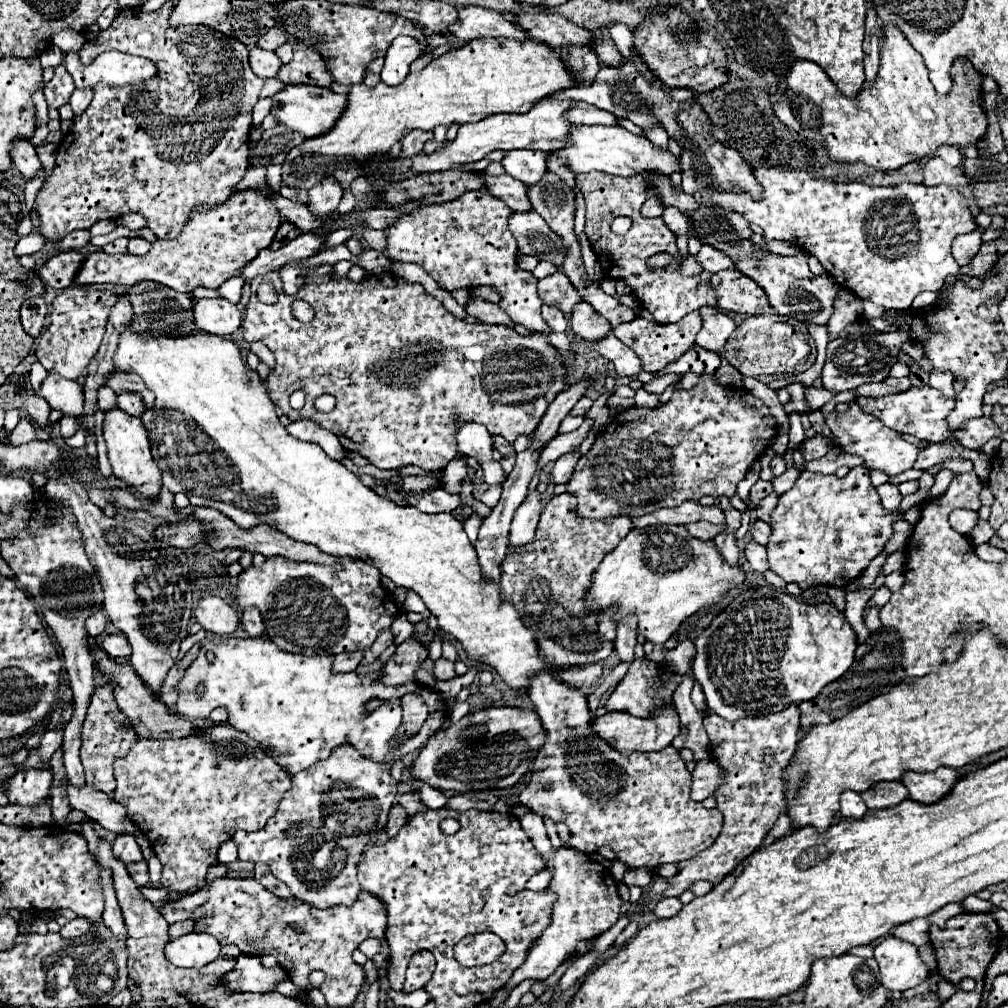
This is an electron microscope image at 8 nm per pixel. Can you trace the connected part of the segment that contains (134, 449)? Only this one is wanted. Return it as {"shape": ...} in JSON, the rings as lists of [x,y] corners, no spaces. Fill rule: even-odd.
{"shape":[[[113,408],[105,414],[105,424],[103,424],[103,438],[109,448],[109,460],[113,466],[113,474],[125,482],[125,486],[133,488],[141,498],[147,500],[157,500],[161,492],[161,470],[157,468],[153,456],[151,456],[151,442],[145,432],[145,426],[139,418],[133,418],[119,408]]]}

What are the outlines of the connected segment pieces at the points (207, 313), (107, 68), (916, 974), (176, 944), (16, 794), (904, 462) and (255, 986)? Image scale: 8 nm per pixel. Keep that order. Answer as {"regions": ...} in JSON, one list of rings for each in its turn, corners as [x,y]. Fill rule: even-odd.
{"regions":[[[[225,298],[199,300],[193,312],[197,330],[201,332],[209,332],[215,336],[229,336],[241,326],[241,312],[237,304],[231,304]]],[[[103,52],[87,66],[81,64],[79,54],[65,54],[65,68],[73,76],[77,88],[95,86],[99,82],[109,86],[121,86],[133,80],[145,80],[155,76],[153,62],[121,52]]],[[[887,936],[875,948],[875,960],[879,962],[881,984],[885,984],[887,990],[905,992],[929,976],[929,968],[919,958],[917,946],[895,936]]],[[[191,932],[177,940],[171,940],[167,944],[165,956],[169,958],[169,962],[181,968],[203,968],[205,964],[217,960],[219,952],[221,944],[217,942],[217,938],[209,934]]],[[[25,770],[3,782],[11,804],[21,806],[39,806],[39,802],[51,796],[51,770]]],[[[855,402],[849,404],[849,410],[845,414],[827,414],[825,416],[835,440],[841,442],[843,450],[849,454],[857,454],[865,460],[865,466],[869,470],[881,470],[885,474],[901,474],[905,470],[909,470],[913,466],[913,462],[917,460],[917,454],[921,452],[915,444],[909,444],[901,438],[901,434],[893,432],[891,428],[885,428],[885,424],[881,424],[875,416],[869,416],[865,412],[861,412],[861,408],[857,408]]],[[[241,954],[237,958],[237,966],[227,974],[225,986],[235,992],[275,992],[275,986],[281,980],[287,980],[287,972],[281,966],[263,968],[261,958]]]]}

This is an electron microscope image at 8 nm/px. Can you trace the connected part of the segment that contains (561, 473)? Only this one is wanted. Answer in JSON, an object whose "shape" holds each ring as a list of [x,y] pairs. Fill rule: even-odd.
{"shape":[[[577,448],[573,452],[569,452],[569,454],[563,454],[553,466],[553,472],[551,472],[553,484],[567,484],[571,480],[573,468],[575,468],[579,458],[581,458],[581,452]]]}

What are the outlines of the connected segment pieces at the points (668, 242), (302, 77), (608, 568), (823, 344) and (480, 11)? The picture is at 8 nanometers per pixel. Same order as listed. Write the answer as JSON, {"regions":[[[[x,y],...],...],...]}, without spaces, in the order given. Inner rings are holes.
{"regions":[[[[589,172],[577,176],[577,184],[583,190],[585,204],[587,204],[587,224],[585,224],[585,234],[591,242],[591,248],[599,256],[601,266],[609,266],[609,278],[615,280],[625,280],[633,294],[637,294],[637,300],[645,310],[649,310],[657,322],[669,324],[681,320],[687,312],[699,310],[703,306],[713,306],[717,308],[717,298],[711,282],[701,282],[699,276],[683,276],[679,272],[679,266],[683,262],[683,256],[677,250],[675,244],[675,234],[667,228],[663,218],[643,218],[639,214],[645,198],[647,198],[647,186],[643,176],[633,176],[633,178],[621,178],[621,176],[611,176],[603,172]],[[617,216],[629,216],[633,220],[631,230],[625,236],[617,236],[611,232],[611,222]],[[659,252],[671,254],[673,262],[665,268],[651,268],[647,264],[649,256],[655,256]]],[[[297,50],[293,60],[279,70],[279,78],[285,84],[311,84],[311,86],[331,86],[331,74],[325,60],[315,50]]],[[[649,526],[643,530],[635,528],[621,540],[621,544],[613,552],[609,552],[609,556],[605,556],[605,560],[593,574],[593,586],[587,592],[587,604],[599,604],[599,612],[595,614],[601,616],[607,606],[617,602],[619,604],[619,610],[615,614],[617,622],[621,622],[625,614],[635,612],[639,618],[639,632],[653,644],[665,644],[677,632],[679,624],[685,618],[705,608],[717,606],[721,598],[729,594],[731,588],[741,586],[745,578],[747,572],[741,566],[729,566],[713,542],[693,538],[685,526]]],[[[809,328],[809,334],[813,336],[815,344],[817,344],[817,356],[821,356],[821,360],[825,360],[825,350],[827,350],[827,344],[829,344],[829,334],[827,334],[827,328]]],[[[457,4],[457,22],[449,26],[449,32],[463,40],[471,42],[483,36],[493,36],[493,38],[515,38],[515,40],[525,40],[525,32],[517,28],[517,24],[505,20],[505,16],[497,10],[487,10],[481,6],[461,6]]]]}

